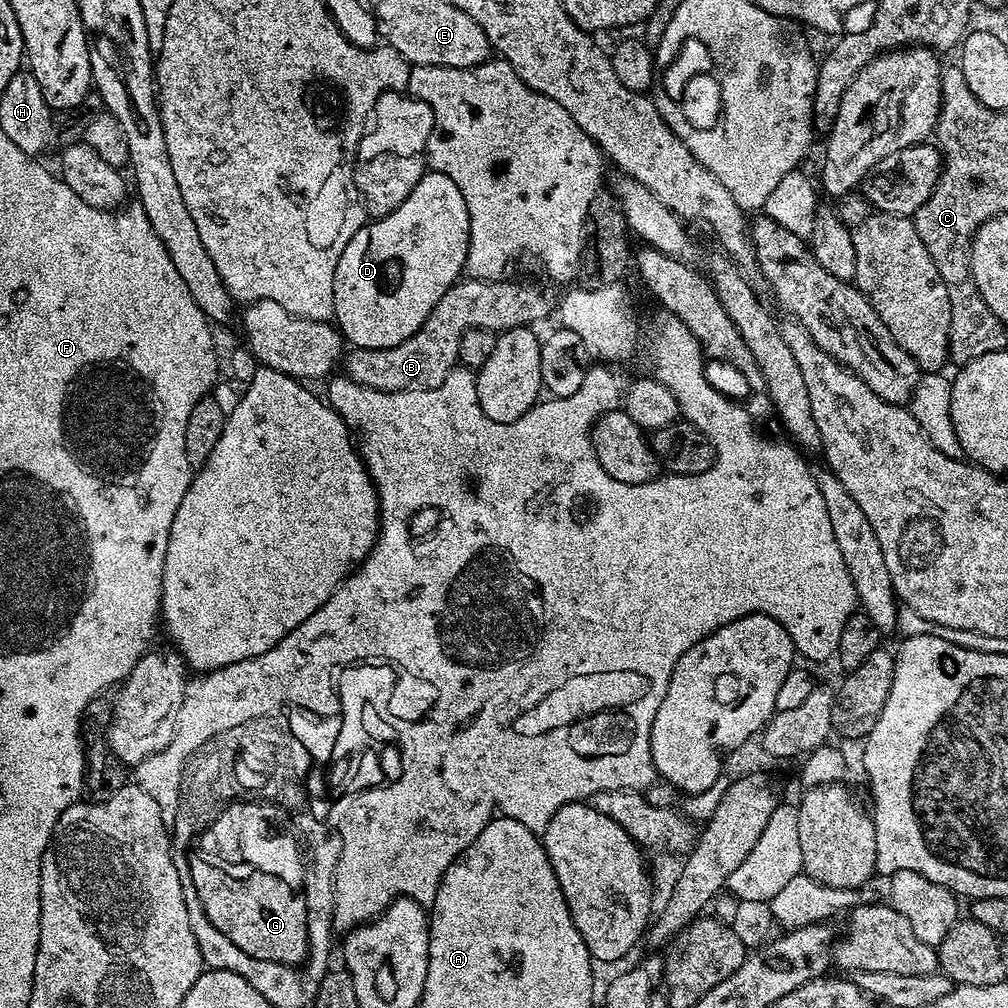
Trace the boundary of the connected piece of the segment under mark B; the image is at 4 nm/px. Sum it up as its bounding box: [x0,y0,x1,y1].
[342,278,554,392]

